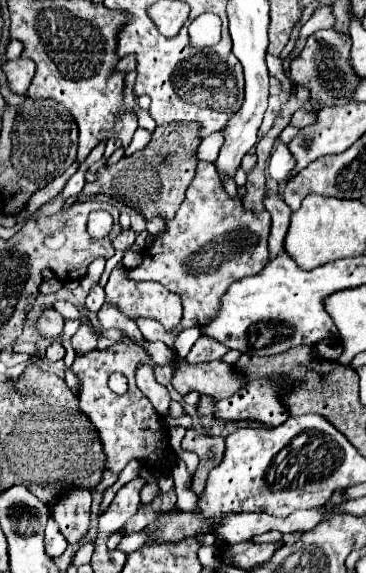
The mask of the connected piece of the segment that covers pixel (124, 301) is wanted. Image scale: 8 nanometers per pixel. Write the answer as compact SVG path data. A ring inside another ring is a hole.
M121 266L113 268L105 286L107 300L115 302L129 318L149 316L163 322L165 328L175 328L181 320L181 300L155 282L135 282L125 276Z

